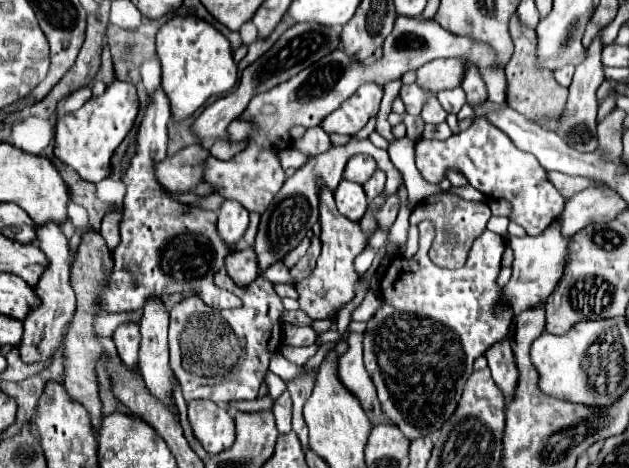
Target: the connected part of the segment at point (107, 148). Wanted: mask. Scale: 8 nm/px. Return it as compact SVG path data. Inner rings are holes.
M113 80L101 96L89 98L79 110L59 116L55 130L55 158L71 166L83 180L97 184L111 172L111 156L137 118L137 92L129 82Z

